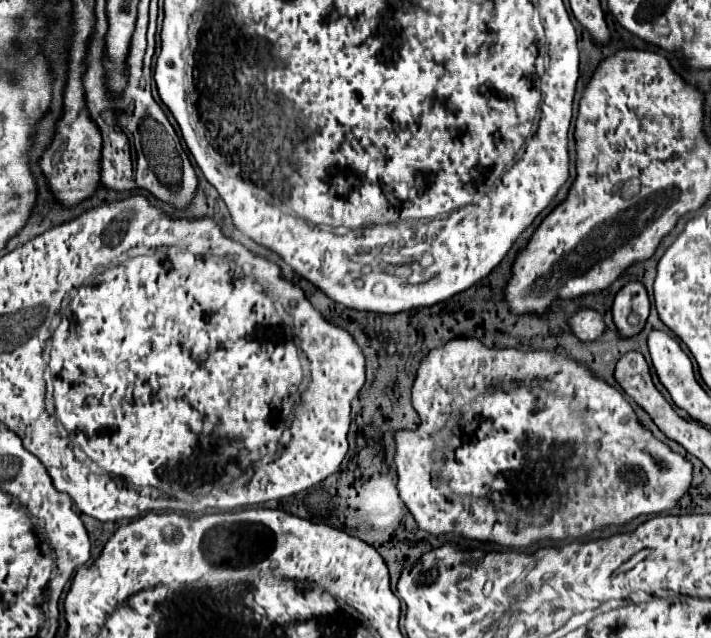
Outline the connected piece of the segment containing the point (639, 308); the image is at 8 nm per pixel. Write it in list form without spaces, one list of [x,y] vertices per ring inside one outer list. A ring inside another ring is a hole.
[[[629,281],[619,289],[613,301],[613,321],[619,333],[625,337],[637,335],[643,329],[647,315],[649,315],[647,289],[643,287],[641,281]],[[631,317],[635,317],[637,321],[633,323]]]

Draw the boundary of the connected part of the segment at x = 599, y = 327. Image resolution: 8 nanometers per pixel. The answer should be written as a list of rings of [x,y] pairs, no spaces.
[[[579,307],[571,317],[567,317],[569,329],[581,341],[595,341],[605,333],[603,315],[593,307]]]

